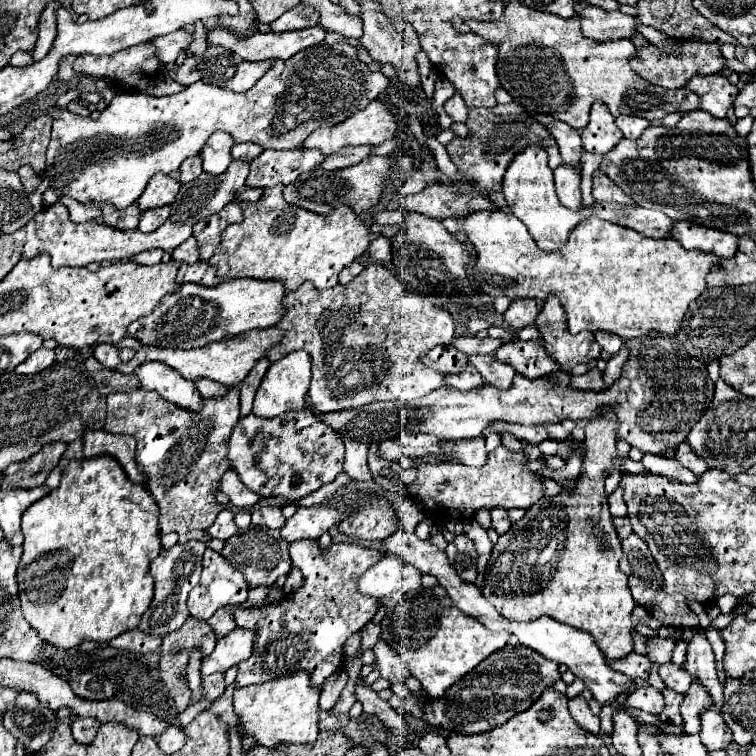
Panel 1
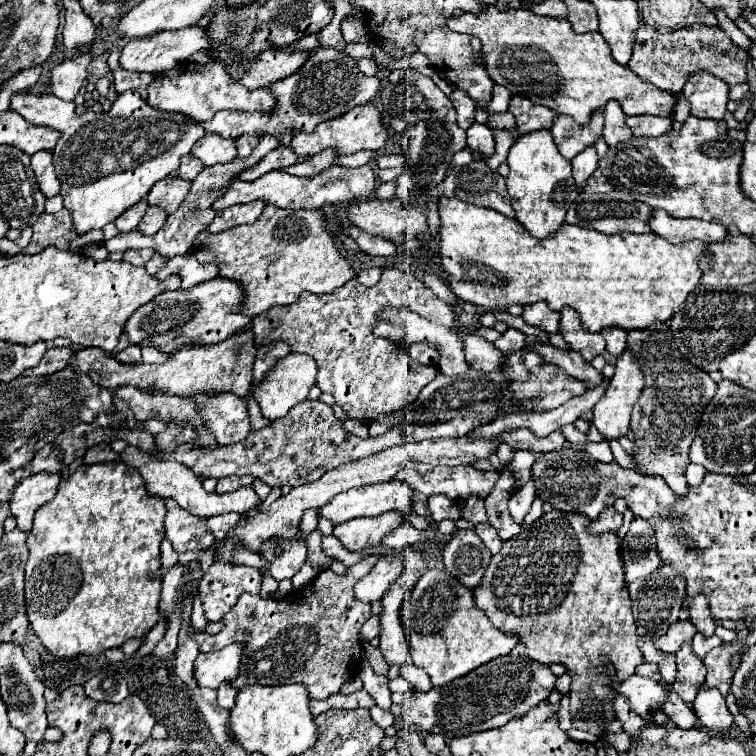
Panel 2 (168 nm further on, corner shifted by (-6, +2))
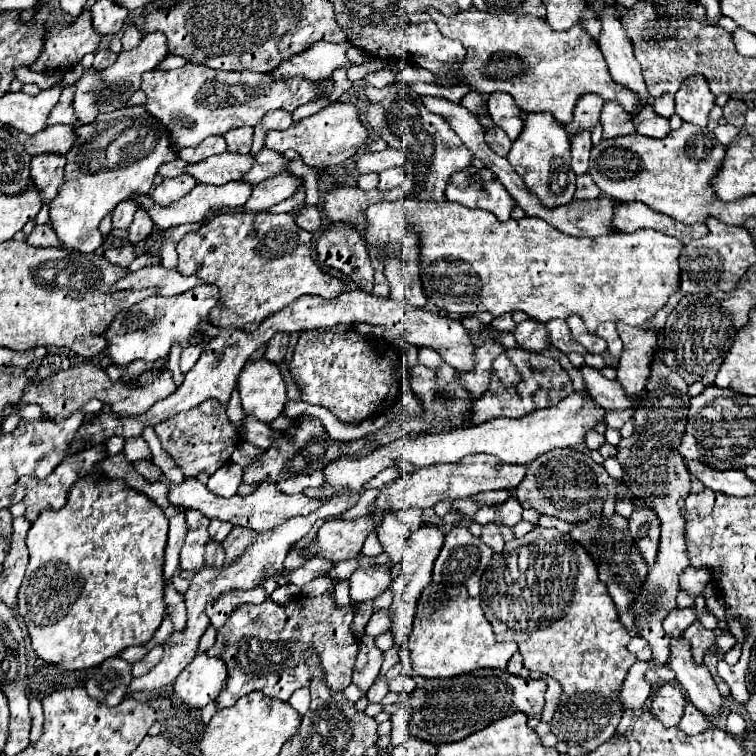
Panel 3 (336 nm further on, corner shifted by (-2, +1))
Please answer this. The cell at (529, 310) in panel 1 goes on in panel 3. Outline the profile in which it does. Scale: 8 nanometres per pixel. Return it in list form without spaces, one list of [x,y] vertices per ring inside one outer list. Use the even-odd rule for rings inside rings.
[[[552,319],[546,323],[548,325],[548,333],[550,333],[550,341],[556,349],[560,349],[562,353],[572,353],[572,351],[582,351],[582,347],[572,339],[568,325],[564,319]]]

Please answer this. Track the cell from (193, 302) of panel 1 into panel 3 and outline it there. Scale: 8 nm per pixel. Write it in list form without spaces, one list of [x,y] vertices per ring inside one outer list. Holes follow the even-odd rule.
[[[198,285],[182,295],[176,297],[160,297],[160,295],[152,295],[124,311],[120,311],[120,315],[116,315],[116,319],[112,319],[112,323],[108,325],[106,331],[106,353],[110,363],[114,365],[128,365],[136,359],[146,361],[146,363],[154,363],[156,359],[164,359],[170,353],[170,347],[174,343],[180,343],[182,347],[186,347],[186,343],[190,343],[192,335],[200,335],[202,339],[208,339],[204,333],[198,331],[198,321],[208,319],[208,313],[212,307],[216,307],[218,303],[218,291],[212,285]]]

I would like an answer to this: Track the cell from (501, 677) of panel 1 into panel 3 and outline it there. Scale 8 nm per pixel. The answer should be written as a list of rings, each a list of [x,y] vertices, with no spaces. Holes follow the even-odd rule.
[[[478,669],[450,679],[426,679],[422,687],[416,687],[408,695],[412,707],[410,735],[434,745],[454,743],[488,727],[492,721],[518,711],[528,717],[540,715],[544,707],[544,693],[546,683],[542,679],[520,679],[496,669]]]

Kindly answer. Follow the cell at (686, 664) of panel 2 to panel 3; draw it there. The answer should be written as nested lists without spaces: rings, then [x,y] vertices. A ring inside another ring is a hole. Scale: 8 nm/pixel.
[[[700,621],[692,623],[686,631],[684,631],[684,639],[688,639],[692,643],[692,655],[696,663],[702,663],[704,653],[714,645],[714,639],[722,633],[720,627],[716,629],[706,629],[704,625],[700,625]]]

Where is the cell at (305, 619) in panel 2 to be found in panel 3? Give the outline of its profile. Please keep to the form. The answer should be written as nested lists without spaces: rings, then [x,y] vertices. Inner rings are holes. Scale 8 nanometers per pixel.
[[[326,591],[322,597],[298,595],[286,605],[276,605],[272,599],[266,599],[260,605],[240,605],[238,609],[234,609],[234,613],[226,621],[226,625],[222,629],[218,629],[216,643],[208,651],[210,657],[224,659],[224,663],[228,667],[228,681],[216,699],[216,707],[218,709],[232,707],[242,695],[248,695],[252,691],[262,691],[268,697],[288,701],[296,689],[310,685],[312,673],[310,673],[310,667],[306,665],[306,661],[302,659],[302,651],[306,647],[316,647],[322,667],[324,667],[324,673],[326,673],[328,687],[332,691],[346,689],[352,683],[352,669],[354,669],[354,661],[358,655],[358,639],[350,631],[354,611],[356,611],[356,605],[338,607],[334,603],[332,591]]]

